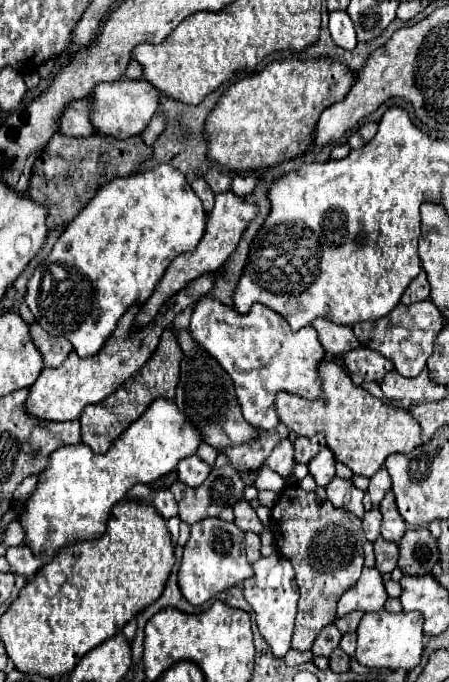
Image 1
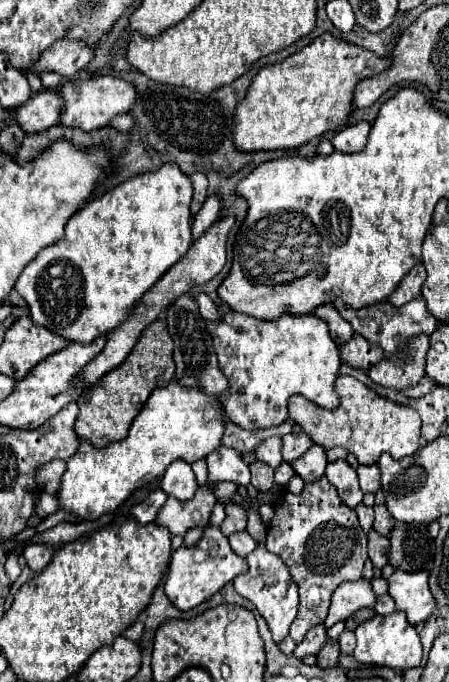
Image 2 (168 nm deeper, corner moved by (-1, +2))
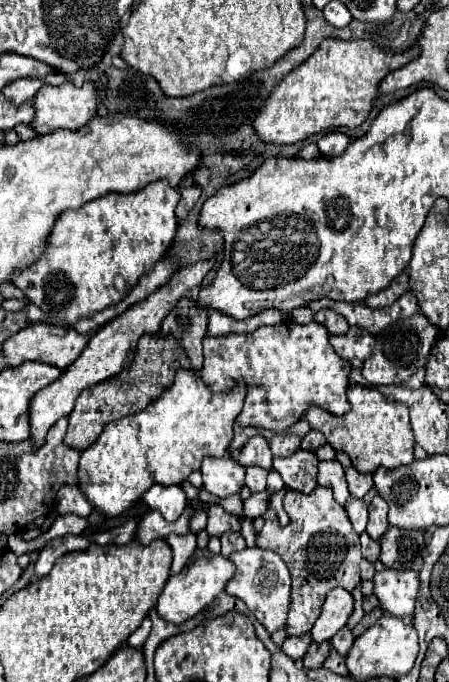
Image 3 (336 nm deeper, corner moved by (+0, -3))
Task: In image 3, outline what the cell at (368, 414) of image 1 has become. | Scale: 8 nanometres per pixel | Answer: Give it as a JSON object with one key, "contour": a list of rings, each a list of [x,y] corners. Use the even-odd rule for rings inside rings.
{"contour":[[[350,386],[348,402],[352,408],[344,416],[334,416],[318,406],[312,406],[306,410],[304,418],[314,430],[320,430],[326,436],[328,444],[336,452],[346,452],[356,470],[362,474],[372,474],[378,466],[398,468],[414,460],[414,436],[406,404],[392,402],[384,398],[376,388],[366,386]]]}

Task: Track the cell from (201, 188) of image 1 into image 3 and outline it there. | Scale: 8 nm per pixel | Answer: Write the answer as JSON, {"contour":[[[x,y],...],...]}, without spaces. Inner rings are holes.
{"contour":[[[198,184],[184,186],[184,188],[180,188],[180,194],[182,194],[182,200],[180,200],[178,208],[176,208],[176,216],[180,220],[184,220],[188,216],[188,212],[194,208],[194,204],[198,202],[198,198],[200,198],[200,186]]]}

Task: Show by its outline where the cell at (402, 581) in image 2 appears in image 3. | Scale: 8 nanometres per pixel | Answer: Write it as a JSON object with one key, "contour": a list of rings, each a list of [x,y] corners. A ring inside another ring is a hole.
{"contour":[[[384,568],[382,572],[376,572],[374,578],[374,594],[378,596],[382,608],[396,616],[410,620],[414,616],[414,606],[416,606],[416,596],[418,596],[418,574],[414,570],[392,570]]]}

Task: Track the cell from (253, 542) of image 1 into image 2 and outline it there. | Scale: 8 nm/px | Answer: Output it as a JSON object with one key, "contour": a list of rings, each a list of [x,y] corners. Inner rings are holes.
{"contour":[[[247,531],[231,533],[231,535],[229,535],[229,543],[231,543],[231,549],[233,549],[235,553],[239,553],[241,557],[247,557],[247,555],[257,547],[255,539],[253,539]]]}

